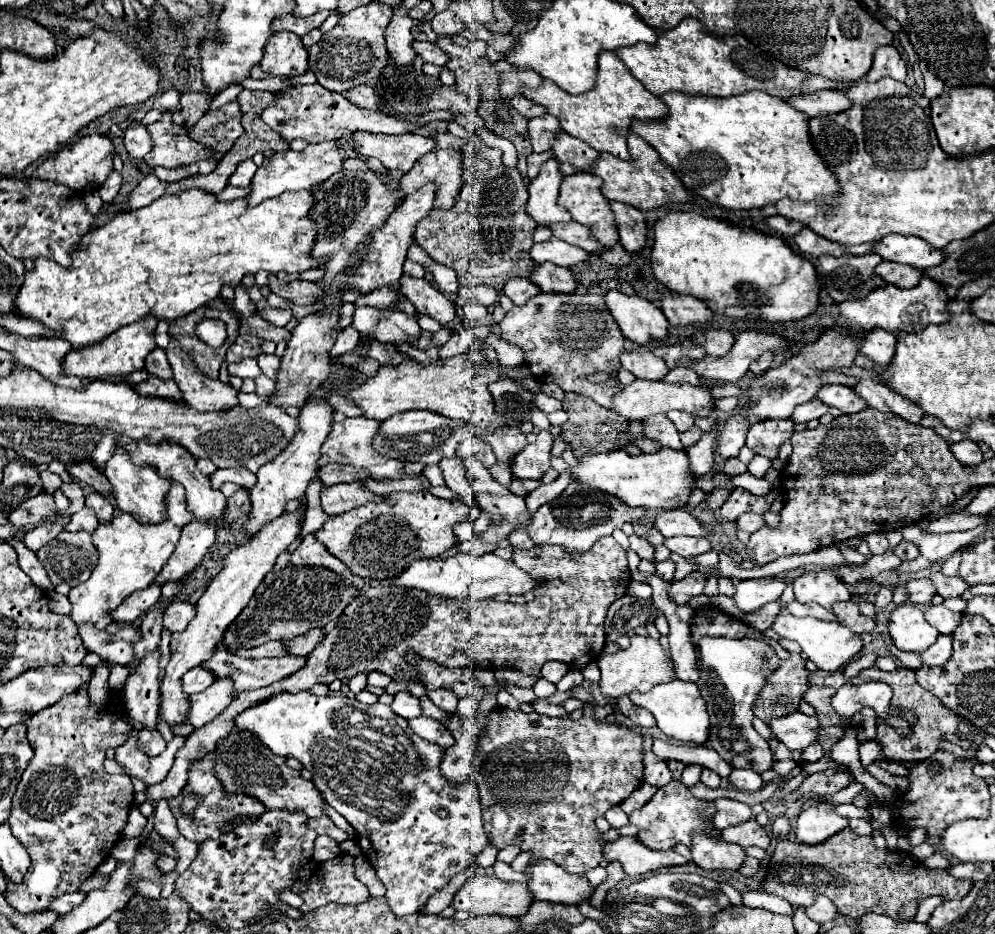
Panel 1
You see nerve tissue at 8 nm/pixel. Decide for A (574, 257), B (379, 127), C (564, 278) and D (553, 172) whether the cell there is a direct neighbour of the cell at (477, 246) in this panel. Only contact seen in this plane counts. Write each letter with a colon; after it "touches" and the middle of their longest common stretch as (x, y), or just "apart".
A: touches (530, 255)
B: apart
C: touches (532, 272)
D: touches (525, 207)

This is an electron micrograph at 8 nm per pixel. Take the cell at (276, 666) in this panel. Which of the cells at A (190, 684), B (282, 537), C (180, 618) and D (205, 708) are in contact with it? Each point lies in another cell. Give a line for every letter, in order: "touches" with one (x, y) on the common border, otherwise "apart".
A: touches (209, 670)
B: touches (212, 654)
C: apart
D: touches (229, 678)

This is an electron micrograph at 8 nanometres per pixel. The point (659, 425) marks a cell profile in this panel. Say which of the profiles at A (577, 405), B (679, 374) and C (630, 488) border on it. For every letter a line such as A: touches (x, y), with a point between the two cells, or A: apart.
A: touches (653, 439)
B: apart
C: touches (671, 448)

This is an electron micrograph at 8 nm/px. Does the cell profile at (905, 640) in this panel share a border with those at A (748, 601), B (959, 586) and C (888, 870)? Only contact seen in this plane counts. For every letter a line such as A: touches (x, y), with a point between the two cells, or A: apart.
A: apart
B: apart
C: apart

